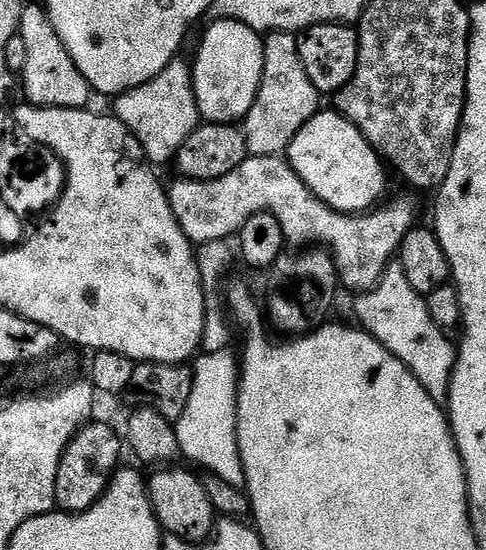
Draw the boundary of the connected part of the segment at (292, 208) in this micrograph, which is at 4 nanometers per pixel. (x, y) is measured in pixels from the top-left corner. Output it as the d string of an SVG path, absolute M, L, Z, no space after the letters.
M248 155L247 160L241 162L237 170L225 174L225 178L179 178L176 181L175 185L167 188L169 206L192 245L230 241L238 237L249 218L258 212L268 212L281 222L283 239L288 245L326 248L335 259L342 287L352 288L355 294L368 292L377 286L385 270L396 259L405 234L409 234L417 224L415 204L407 196L388 199L382 206L362 214L335 212L313 195L282 155Z

